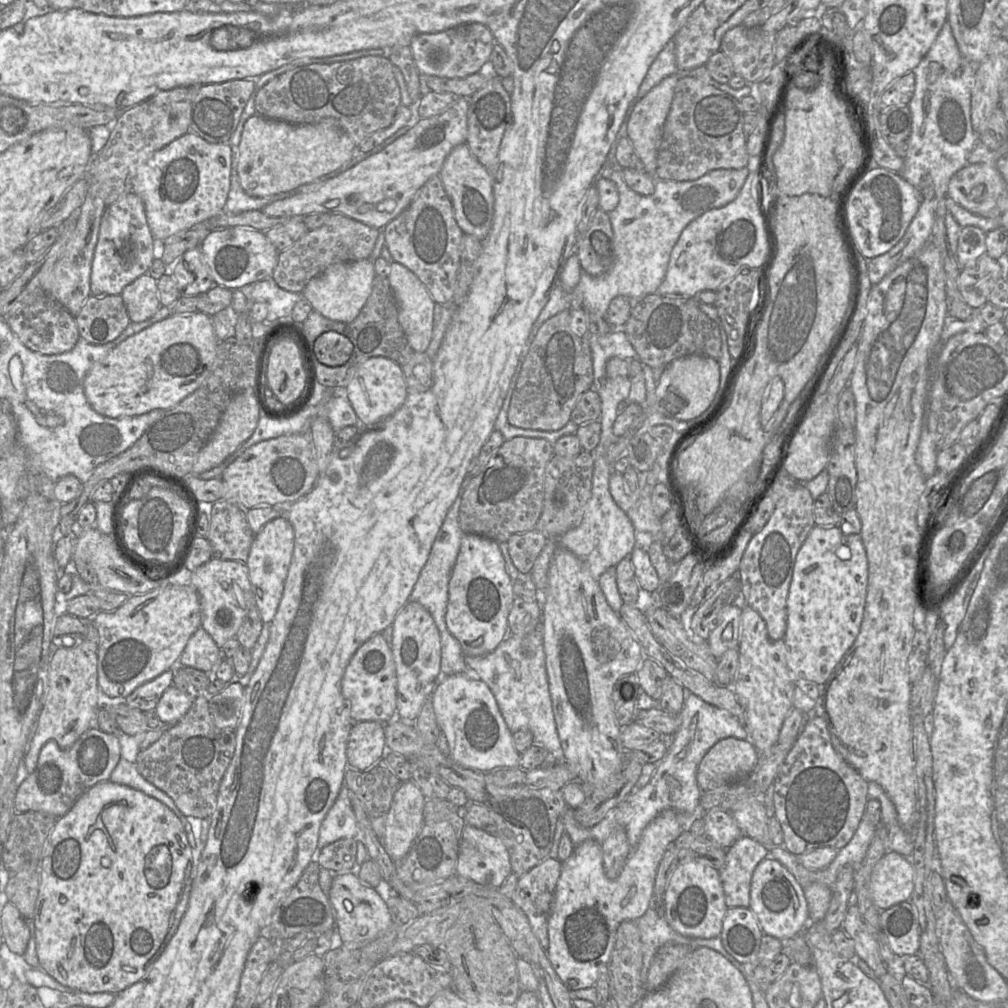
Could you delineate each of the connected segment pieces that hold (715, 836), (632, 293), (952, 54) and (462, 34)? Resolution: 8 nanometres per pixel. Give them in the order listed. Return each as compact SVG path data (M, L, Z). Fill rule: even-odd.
M712 809L704 812L702 817L709 836L723 849L731 847L743 835L736 820L728 811Z
M744 167L715 169L694 181L657 179L654 193L645 196L629 188L622 169L614 168L609 173L609 179L615 183L619 193L618 205L608 213L616 252L612 268L599 276L591 276L582 269L580 281L571 292L566 292L557 284L533 324L524 349L528 349L542 324L554 315L568 310L573 299L580 298L584 310L606 319L613 298L625 296L634 302L656 293L665 278L672 249L685 227L707 211L732 202L750 173L750 168Z
M947 20L926 55L913 70L915 74L915 91L908 104L912 116L912 129L907 140L904 165L899 173L919 193L919 208L904 236L892 249L875 258L867 259L867 273L872 285L879 283L897 266L930 243L936 205L940 199L947 197L951 177L966 165L968 155L978 142L978 135L974 131L971 122L971 92L975 83L978 65L970 62L961 54L951 25Z
M467 23L437 33L418 34L409 46L421 76L464 78L477 73L485 62L490 62L495 43L488 27L481 23Z

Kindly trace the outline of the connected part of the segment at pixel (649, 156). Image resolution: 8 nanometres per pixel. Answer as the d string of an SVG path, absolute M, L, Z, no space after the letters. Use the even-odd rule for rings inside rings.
M676 75L662 79L634 106L627 126L627 137L631 141L637 155L641 159L645 172L656 176L657 155L660 146L663 127L670 110L674 96L674 89L679 80Z

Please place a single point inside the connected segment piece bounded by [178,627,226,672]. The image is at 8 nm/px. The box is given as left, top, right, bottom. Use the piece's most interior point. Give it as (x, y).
(201, 652)

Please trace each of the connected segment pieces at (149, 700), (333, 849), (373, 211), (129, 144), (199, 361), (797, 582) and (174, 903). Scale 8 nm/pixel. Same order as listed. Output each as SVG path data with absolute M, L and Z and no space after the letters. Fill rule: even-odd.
M169 669L136 688L125 703L141 711L154 711L163 693L173 684L173 670Z
M344 838L320 850L317 863L330 871L350 870L356 864L357 842Z
M458 97L443 113L421 118L406 134L381 152L328 179L318 190L275 201L266 205L262 213L277 218L308 216L313 213L342 214L370 227L383 229L409 206L415 193L429 178L439 174L452 149L466 143L467 98Z
M200 86L159 91L151 98L122 110L110 126L111 133L105 146L92 155L85 174L88 190L74 231L65 250L41 282L41 288L74 317L91 295L91 266L106 207L131 191L138 169L157 150L189 131L191 104Z
M199 311L193 313L172 314L169 317L156 322L150 327L145 328L142 331L128 337L119 345L117 345L113 350L111 350L105 358L96 362L90 368L83 381L83 388L86 399L90 406L98 414L109 418L121 418L141 415L154 409L167 410L175 406L189 394L194 392L211 375L212 371L214 370L214 363L217 357L217 347L219 342L220 341L218 340L214 331L211 316Z
M814 526L808 537L799 549L793 568L792 579L787 597L787 625L783 643L786 647L786 663L795 680L807 680L823 686L834 672L844 655L856 640L864 615L864 608L868 586L868 559L860 535L844 535L839 526L821 527Z
M102 781L59 817L42 852L34 910L39 965L60 984L87 993L117 994L142 979L163 952L187 909L197 865L181 820L142 791Z

